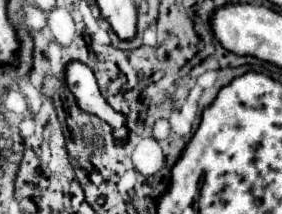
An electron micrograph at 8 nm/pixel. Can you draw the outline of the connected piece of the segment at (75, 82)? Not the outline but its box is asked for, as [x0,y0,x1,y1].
[66,61,128,143]

